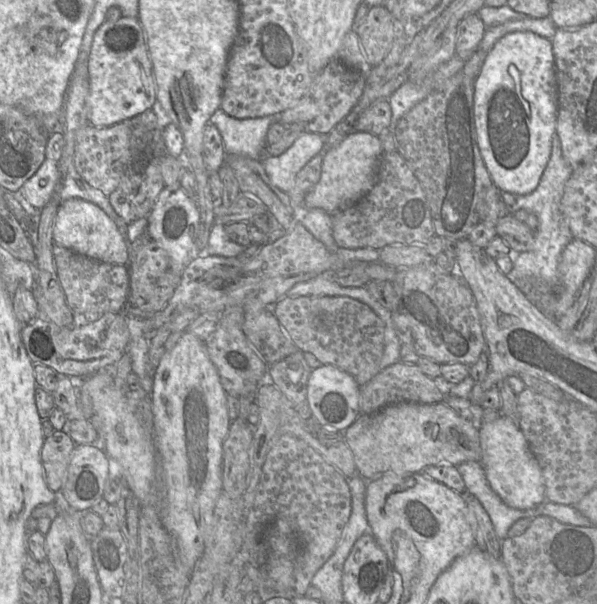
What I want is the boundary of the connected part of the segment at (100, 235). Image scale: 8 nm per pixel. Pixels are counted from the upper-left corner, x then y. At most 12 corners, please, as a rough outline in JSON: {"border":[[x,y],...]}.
{"border":[[60,203],[53,241],[129,266],[128,241],[100,207]]}

